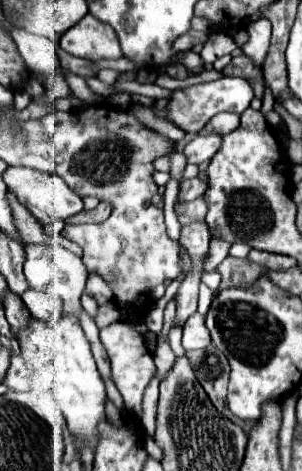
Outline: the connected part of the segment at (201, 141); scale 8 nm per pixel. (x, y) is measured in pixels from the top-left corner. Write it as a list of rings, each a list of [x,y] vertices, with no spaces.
[[[199,134],[185,146],[185,156],[189,162],[205,164],[207,160],[213,158],[213,154],[217,154],[221,142],[223,142],[221,134],[207,134],[207,136]]]

